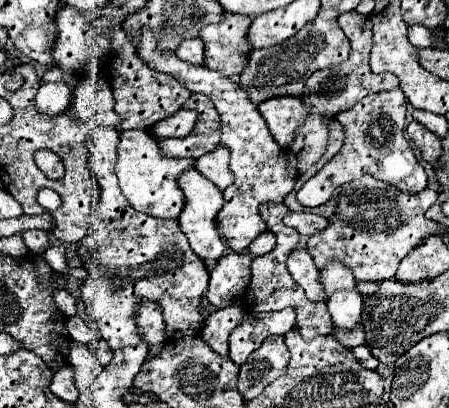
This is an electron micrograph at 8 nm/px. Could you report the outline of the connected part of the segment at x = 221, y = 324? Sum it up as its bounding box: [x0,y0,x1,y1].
[202,306,246,358]

